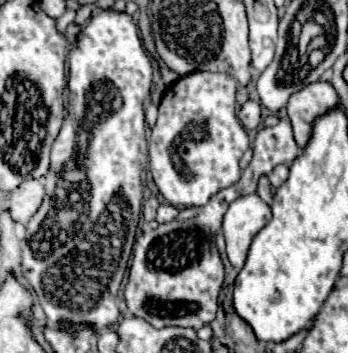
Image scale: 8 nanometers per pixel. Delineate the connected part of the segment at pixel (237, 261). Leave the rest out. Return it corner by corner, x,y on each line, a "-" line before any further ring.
243,195
235,199
223,219
223,235
227,241
227,257
235,269
241,269
247,259
249,245
261,227
271,217
269,205
257,195

